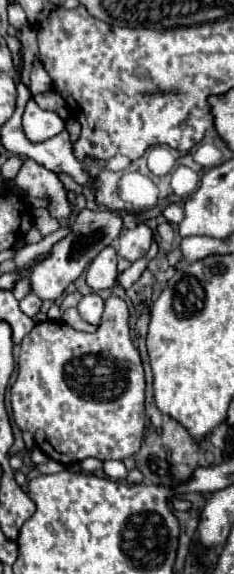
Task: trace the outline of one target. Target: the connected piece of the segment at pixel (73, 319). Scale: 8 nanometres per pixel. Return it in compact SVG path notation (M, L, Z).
M76 308L64 310L64 312L62 312L62 320L64 320L68 326L72 326L72 328L76 328L76 330L84 330L84 332L94 332L94 328L96 328L96 326L86 324L86 322L78 316L78 310L76 310Z

